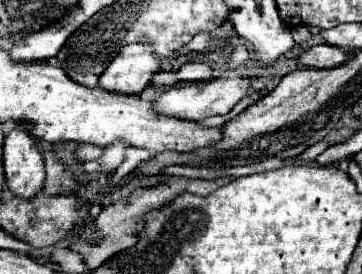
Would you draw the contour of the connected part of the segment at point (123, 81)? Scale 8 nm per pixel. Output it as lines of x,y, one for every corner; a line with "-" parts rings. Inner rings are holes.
127,44
101,74
99,86
111,92
139,94
159,68
159,56
151,52
151,44

